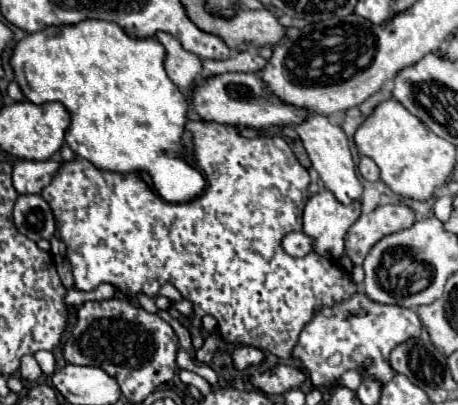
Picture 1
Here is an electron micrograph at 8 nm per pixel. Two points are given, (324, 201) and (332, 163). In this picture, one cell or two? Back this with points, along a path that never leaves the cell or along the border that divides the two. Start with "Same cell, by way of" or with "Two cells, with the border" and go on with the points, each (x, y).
Two cells, with the border (323, 188), (330, 190), (335, 195), (335, 198), (341, 204), (349, 205), (354, 203), (361, 203)

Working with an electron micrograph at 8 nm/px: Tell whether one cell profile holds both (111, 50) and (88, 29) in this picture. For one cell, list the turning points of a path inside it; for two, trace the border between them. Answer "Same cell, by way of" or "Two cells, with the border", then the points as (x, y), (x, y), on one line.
Same cell, by way of (100, 37)

